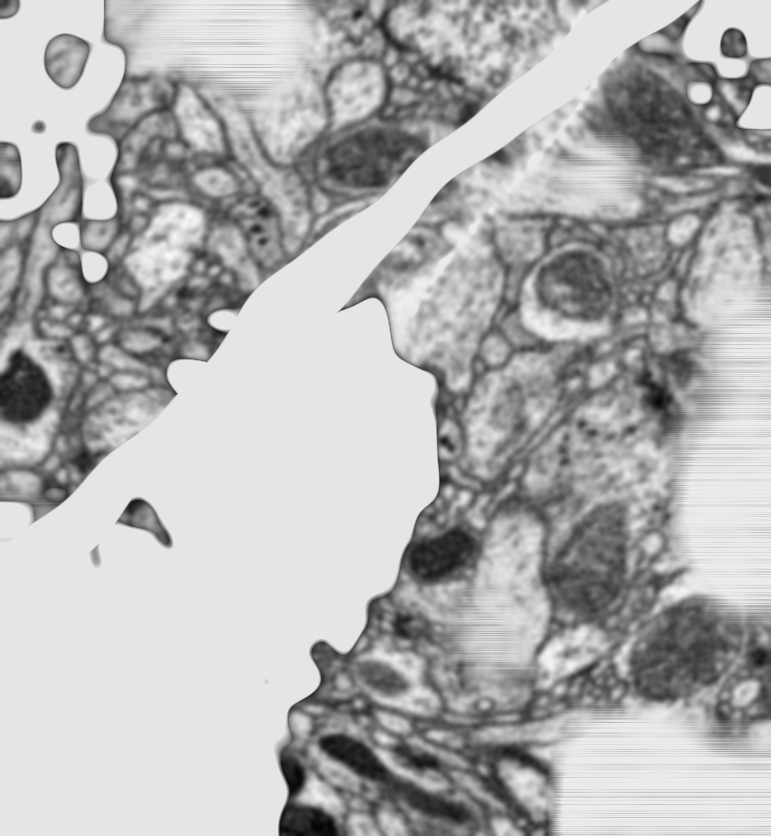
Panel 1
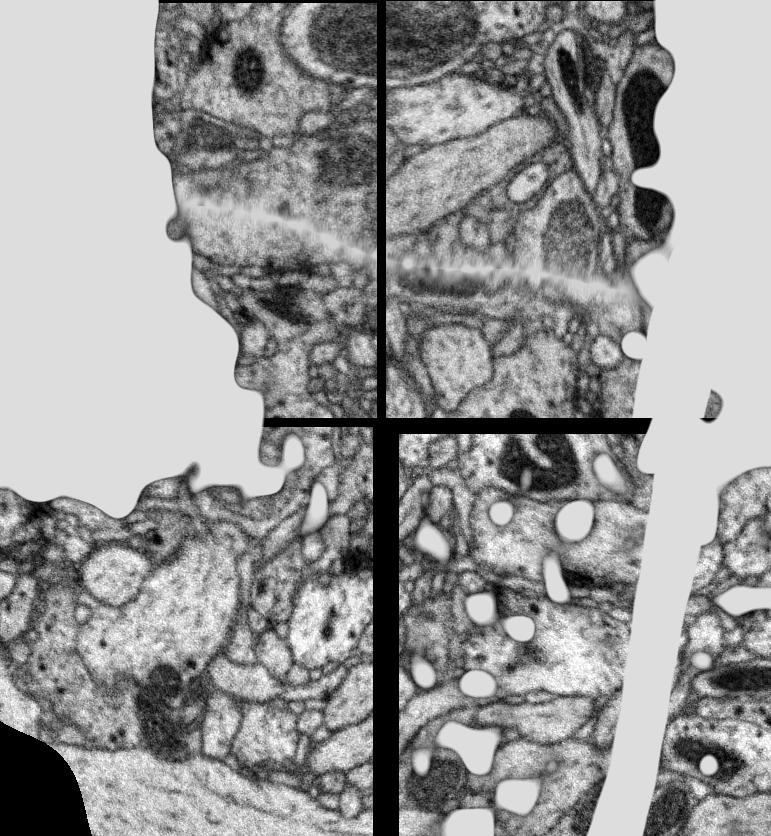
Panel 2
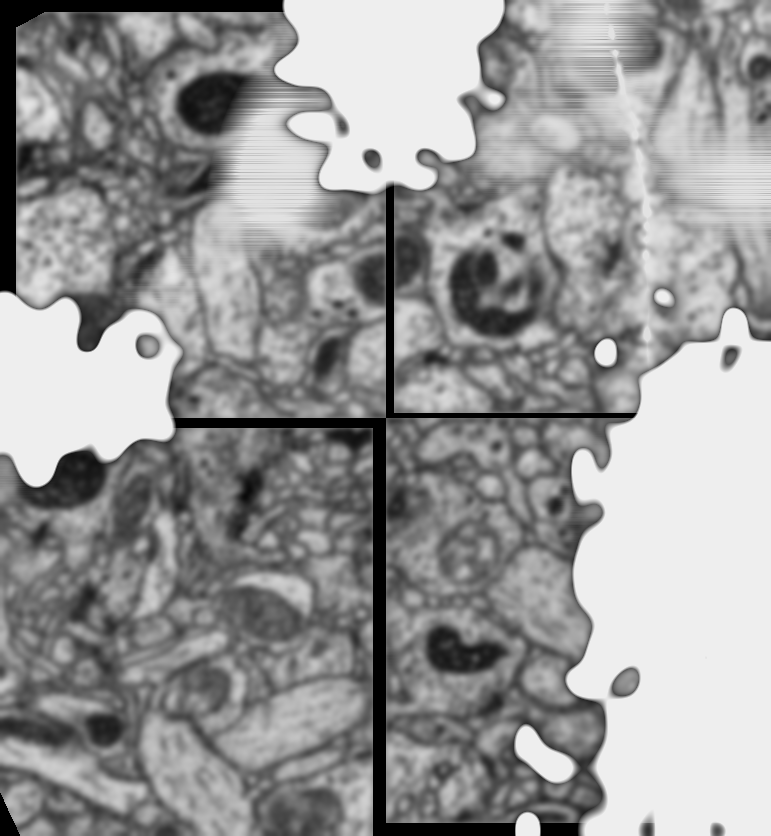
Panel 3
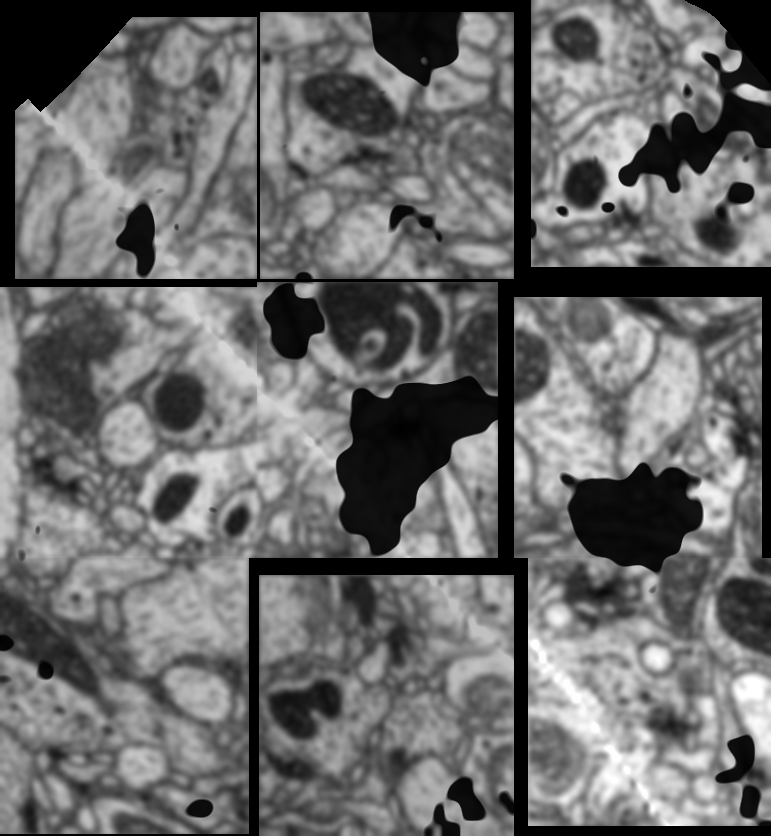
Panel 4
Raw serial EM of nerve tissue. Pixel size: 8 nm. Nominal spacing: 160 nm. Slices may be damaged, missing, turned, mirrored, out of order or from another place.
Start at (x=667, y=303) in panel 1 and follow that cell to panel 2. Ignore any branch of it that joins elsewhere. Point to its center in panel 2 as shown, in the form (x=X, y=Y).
(x=334, y=172)

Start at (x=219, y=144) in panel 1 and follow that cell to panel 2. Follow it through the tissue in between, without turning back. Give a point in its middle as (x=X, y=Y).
(x=221, y=720)

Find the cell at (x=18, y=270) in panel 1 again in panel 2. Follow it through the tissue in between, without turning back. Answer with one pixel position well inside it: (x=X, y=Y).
(x=548, y=723)

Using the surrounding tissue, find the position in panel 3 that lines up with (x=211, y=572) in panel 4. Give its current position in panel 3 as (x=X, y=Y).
(x=555, y=560)

